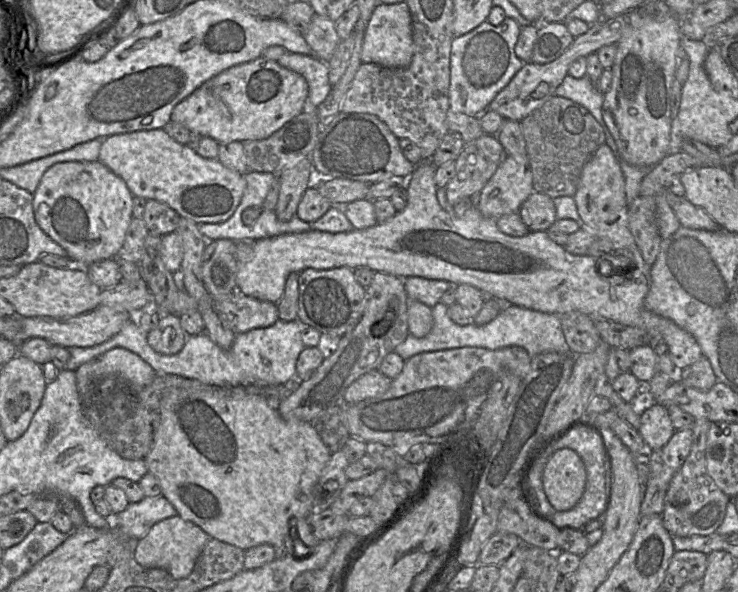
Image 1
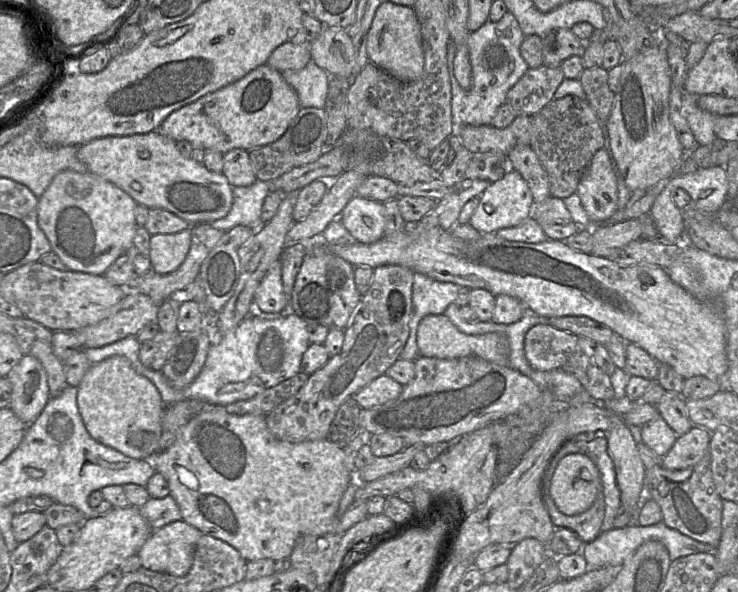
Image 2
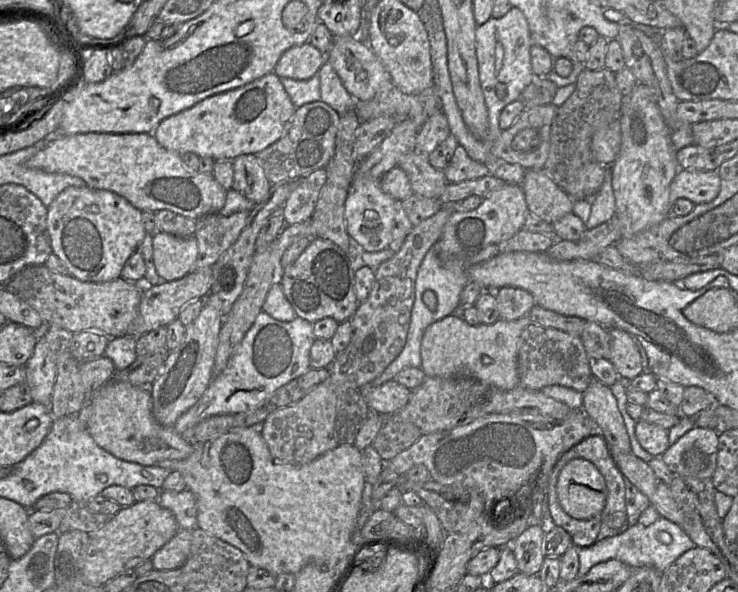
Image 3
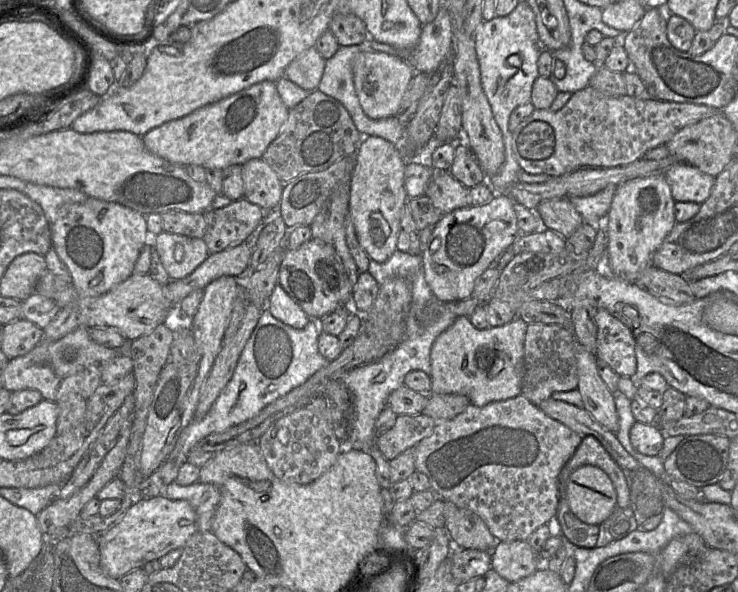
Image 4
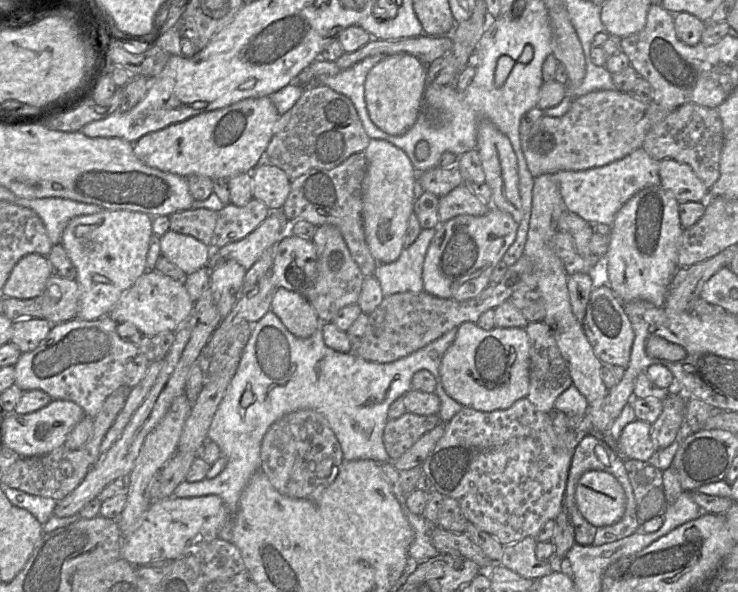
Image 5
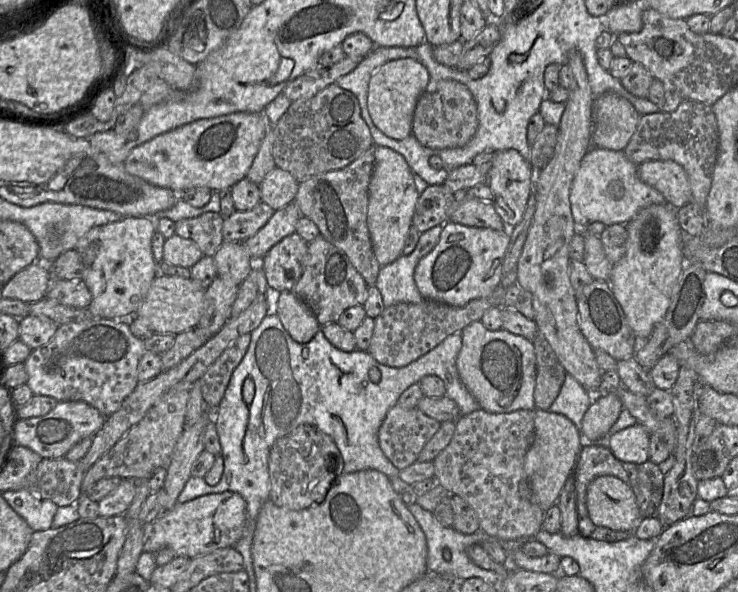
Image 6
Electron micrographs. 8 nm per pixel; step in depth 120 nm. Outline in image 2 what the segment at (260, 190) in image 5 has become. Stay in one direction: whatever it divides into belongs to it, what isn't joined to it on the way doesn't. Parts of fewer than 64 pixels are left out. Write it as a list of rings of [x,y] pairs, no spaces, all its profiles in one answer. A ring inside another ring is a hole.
[[[236,148],[223,154],[223,171],[232,187],[248,187],[257,176],[247,150]]]

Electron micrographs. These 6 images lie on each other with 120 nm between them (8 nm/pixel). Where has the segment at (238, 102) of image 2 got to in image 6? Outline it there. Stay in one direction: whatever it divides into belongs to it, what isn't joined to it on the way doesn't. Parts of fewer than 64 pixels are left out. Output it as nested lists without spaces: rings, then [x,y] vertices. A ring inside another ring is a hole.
[[[235,112],[216,118],[199,119],[135,147],[124,162],[125,170],[147,183],[168,188],[180,194],[194,187],[205,187],[213,192],[231,189],[246,177],[257,155],[266,132],[267,119],[264,113]]]

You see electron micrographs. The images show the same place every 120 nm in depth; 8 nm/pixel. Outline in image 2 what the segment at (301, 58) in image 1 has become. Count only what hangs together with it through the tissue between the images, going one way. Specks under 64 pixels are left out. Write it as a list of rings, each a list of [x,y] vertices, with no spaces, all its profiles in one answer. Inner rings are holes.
[[[315,62],[301,70],[285,70],[281,74],[296,92],[301,108],[325,107],[331,76]]]

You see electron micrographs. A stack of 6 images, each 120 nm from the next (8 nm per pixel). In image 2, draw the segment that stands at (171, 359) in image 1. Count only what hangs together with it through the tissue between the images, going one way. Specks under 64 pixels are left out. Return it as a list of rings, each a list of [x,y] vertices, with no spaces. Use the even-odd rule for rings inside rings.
[[[290,310],[282,314],[262,315],[258,311],[253,311],[232,331],[214,336],[214,342],[208,351],[202,371],[190,385],[184,388],[173,387],[161,370],[149,369],[141,363],[139,359],[141,343],[137,335],[127,336],[102,347],[85,348],[83,351],[92,364],[115,355],[125,356],[139,374],[149,378],[155,384],[166,405],[187,397],[187,399],[197,399],[209,404],[227,406],[251,399],[301,372],[303,354],[311,344],[307,331],[308,323]]]

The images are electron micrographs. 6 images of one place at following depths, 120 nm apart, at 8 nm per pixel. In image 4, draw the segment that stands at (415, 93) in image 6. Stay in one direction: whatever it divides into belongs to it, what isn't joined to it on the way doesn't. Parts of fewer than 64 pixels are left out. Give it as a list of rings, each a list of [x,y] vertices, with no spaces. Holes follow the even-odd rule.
[[[361,52],[353,61],[354,86],[364,113],[375,120],[396,117],[416,71],[405,59],[377,52]]]

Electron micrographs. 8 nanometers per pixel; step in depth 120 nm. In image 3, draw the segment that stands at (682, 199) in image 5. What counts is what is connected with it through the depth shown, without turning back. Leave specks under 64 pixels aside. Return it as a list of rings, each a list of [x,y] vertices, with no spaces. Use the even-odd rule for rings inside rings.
[[[680,169],[670,184],[670,213],[679,198],[687,198],[695,205],[711,202],[719,194],[720,183],[717,170]]]

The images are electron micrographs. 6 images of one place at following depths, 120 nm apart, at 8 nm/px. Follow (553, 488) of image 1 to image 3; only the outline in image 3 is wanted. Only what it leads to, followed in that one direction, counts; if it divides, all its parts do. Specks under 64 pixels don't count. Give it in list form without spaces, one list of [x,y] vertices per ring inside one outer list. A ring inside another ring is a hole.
[[[575,458],[560,471],[556,484],[560,506],[578,520],[600,515],[605,506],[605,479],[589,460]]]

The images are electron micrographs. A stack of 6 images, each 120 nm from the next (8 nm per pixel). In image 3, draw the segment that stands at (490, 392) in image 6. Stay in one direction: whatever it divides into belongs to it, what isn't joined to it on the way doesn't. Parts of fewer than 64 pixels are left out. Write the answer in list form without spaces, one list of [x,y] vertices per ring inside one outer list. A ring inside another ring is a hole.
[[[446,316],[428,326],[424,332],[421,369],[429,377],[474,378],[502,390],[512,390],[519,385],[519,339],[529,323],[525,316],[513,321],[499,319],[493,324],[472,326],[463,317]]]

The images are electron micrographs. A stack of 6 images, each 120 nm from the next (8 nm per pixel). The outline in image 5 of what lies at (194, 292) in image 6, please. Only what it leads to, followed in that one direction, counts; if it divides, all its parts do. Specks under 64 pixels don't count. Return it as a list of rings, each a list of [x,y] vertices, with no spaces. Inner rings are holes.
[[[154,269],[146,271],[124,292],[108,316],[117,323],[132,323],[144,336],[154,336],[168,331],[175,332],[189,316],[193,306],[194,302],[183,283]]]

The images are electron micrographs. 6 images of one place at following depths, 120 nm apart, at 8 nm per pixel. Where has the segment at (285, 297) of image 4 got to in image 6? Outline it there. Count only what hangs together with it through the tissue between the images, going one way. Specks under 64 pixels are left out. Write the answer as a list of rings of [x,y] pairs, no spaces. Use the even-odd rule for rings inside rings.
[[[283,291],[277,300],[277,316],[293,340],[309,342],[322,327],[312,310],[293,291]]]

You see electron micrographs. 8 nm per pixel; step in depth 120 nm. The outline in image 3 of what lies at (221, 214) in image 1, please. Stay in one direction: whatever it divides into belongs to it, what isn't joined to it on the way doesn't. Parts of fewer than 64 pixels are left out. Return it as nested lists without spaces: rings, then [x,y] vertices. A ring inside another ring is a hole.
[[[58,133],[27,161],[27,167],[81,178],[90,188],[122,196],[141,212],[170,210],[199,219],[219,213],[226,203],[227,191],[213,175],[189,171],[181,156],[163,148],[152,133]]]

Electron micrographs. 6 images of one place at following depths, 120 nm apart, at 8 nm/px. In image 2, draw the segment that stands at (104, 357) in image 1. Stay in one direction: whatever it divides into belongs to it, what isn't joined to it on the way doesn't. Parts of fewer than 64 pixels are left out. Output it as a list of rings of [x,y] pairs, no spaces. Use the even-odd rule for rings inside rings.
[[[115,355],[92,364],[77,389],[80,415],[87,431],[97,442],[135,459],[151,460],[160,452],[162,415],[166,404],[155,384],[139,374],[128,358]]]

